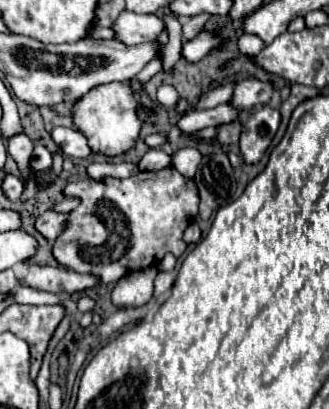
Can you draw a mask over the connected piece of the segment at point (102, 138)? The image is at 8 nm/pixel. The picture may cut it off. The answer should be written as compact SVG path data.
M110 82L104 86L94 86L88 94L74 102L72 122L80 130L80 134L86 136L90 150L96 154L114 158L134 150L136 142L140 140L142 118L138 114L138 100L130 82Z

